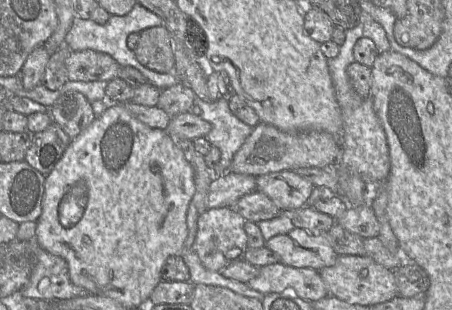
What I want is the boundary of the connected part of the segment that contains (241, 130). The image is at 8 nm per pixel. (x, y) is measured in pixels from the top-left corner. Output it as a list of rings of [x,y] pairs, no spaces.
[[[196,96],[194,104],[198,105],[201,109],[200,117],[211,124],[211,130],[206,135],[206,138],[209,140],[211,146],[219,148],[221,152],[220,161],[215,168],[211,169],[213,171],[214,180],[216,177],[228,172],[234,155],[241,148],[245,140],[250,136],[253,127],[247,125],[233,115],[229,108],[228,99],[211,101],[202,100]]]

